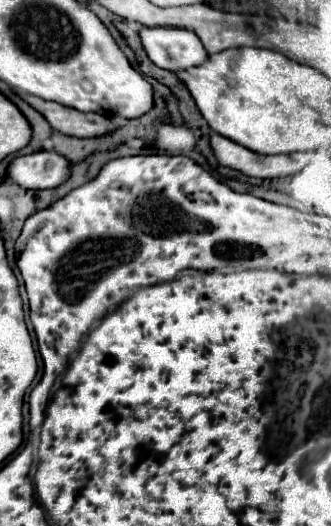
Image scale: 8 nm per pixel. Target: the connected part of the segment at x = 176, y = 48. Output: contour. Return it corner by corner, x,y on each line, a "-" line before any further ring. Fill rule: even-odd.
144,28
142,44
148,58
164,70
188,70
208,60
200,38
190,30
178,28

